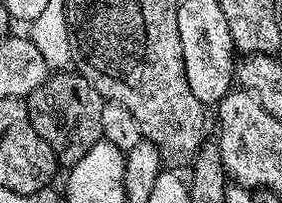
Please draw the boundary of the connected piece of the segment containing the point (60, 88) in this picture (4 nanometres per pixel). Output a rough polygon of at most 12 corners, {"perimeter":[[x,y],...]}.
{"perimeter":[[77,70],[25,97],[32,130],[59,165],[102,139],[104,98]]}

